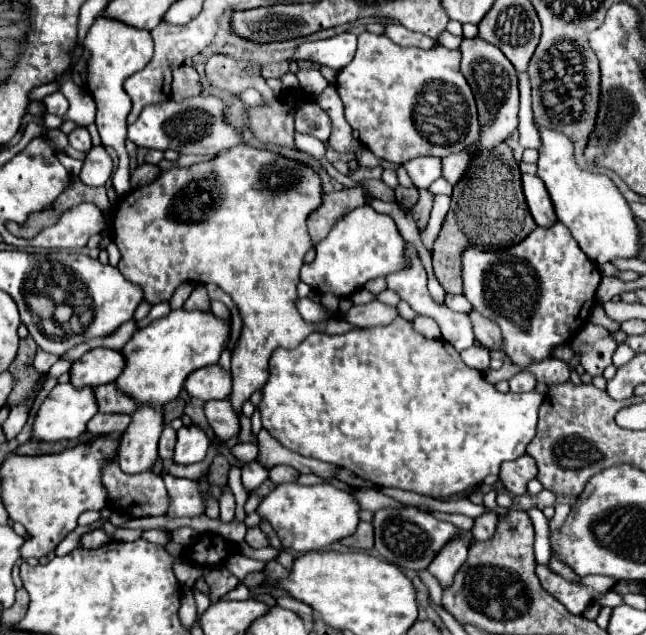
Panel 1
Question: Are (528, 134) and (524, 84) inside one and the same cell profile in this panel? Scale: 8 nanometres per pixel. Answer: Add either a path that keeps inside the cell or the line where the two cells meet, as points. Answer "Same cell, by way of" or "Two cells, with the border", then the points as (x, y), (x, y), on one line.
Same cell, by way of (525, 109)

